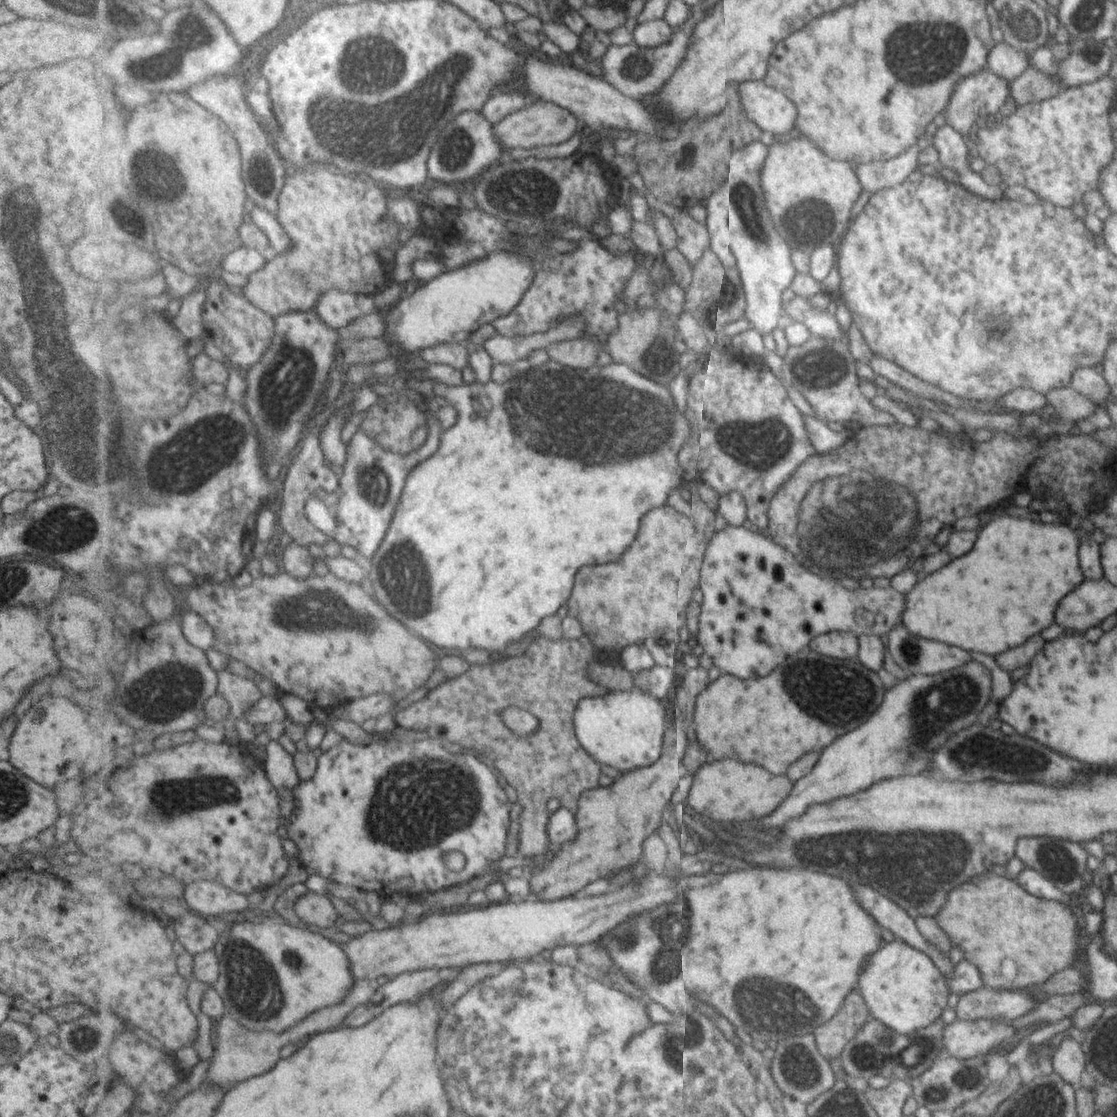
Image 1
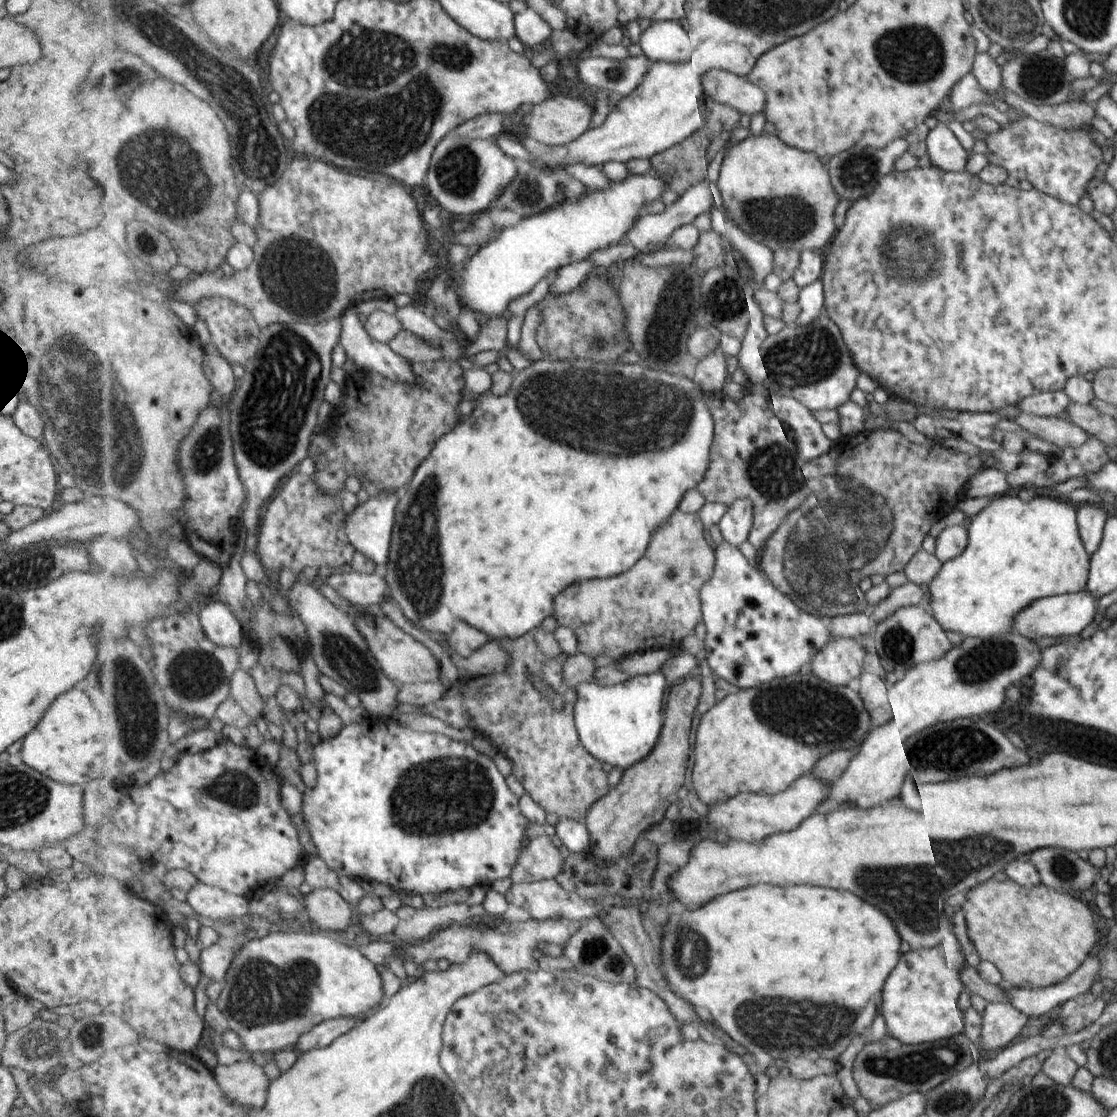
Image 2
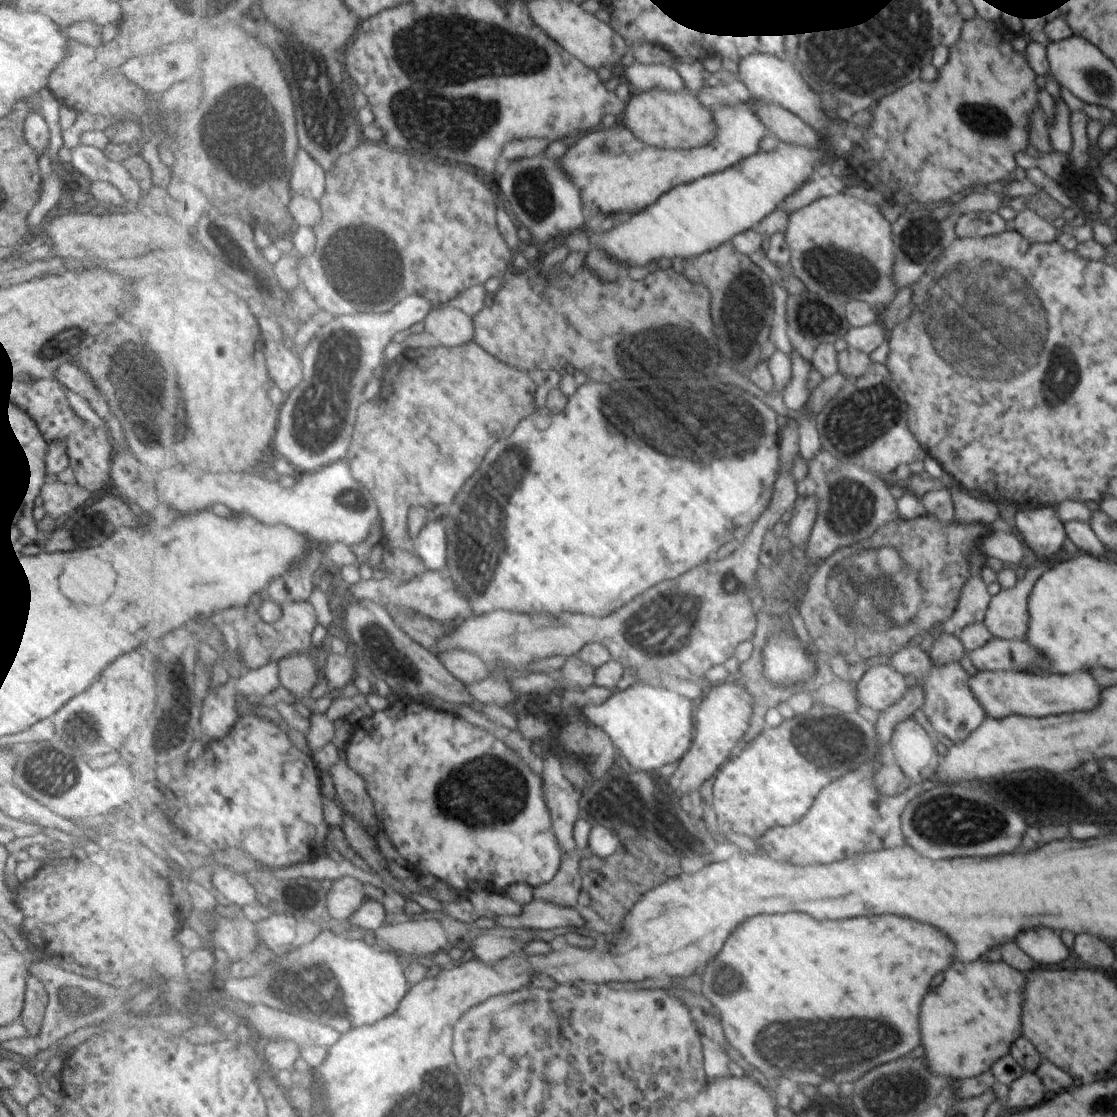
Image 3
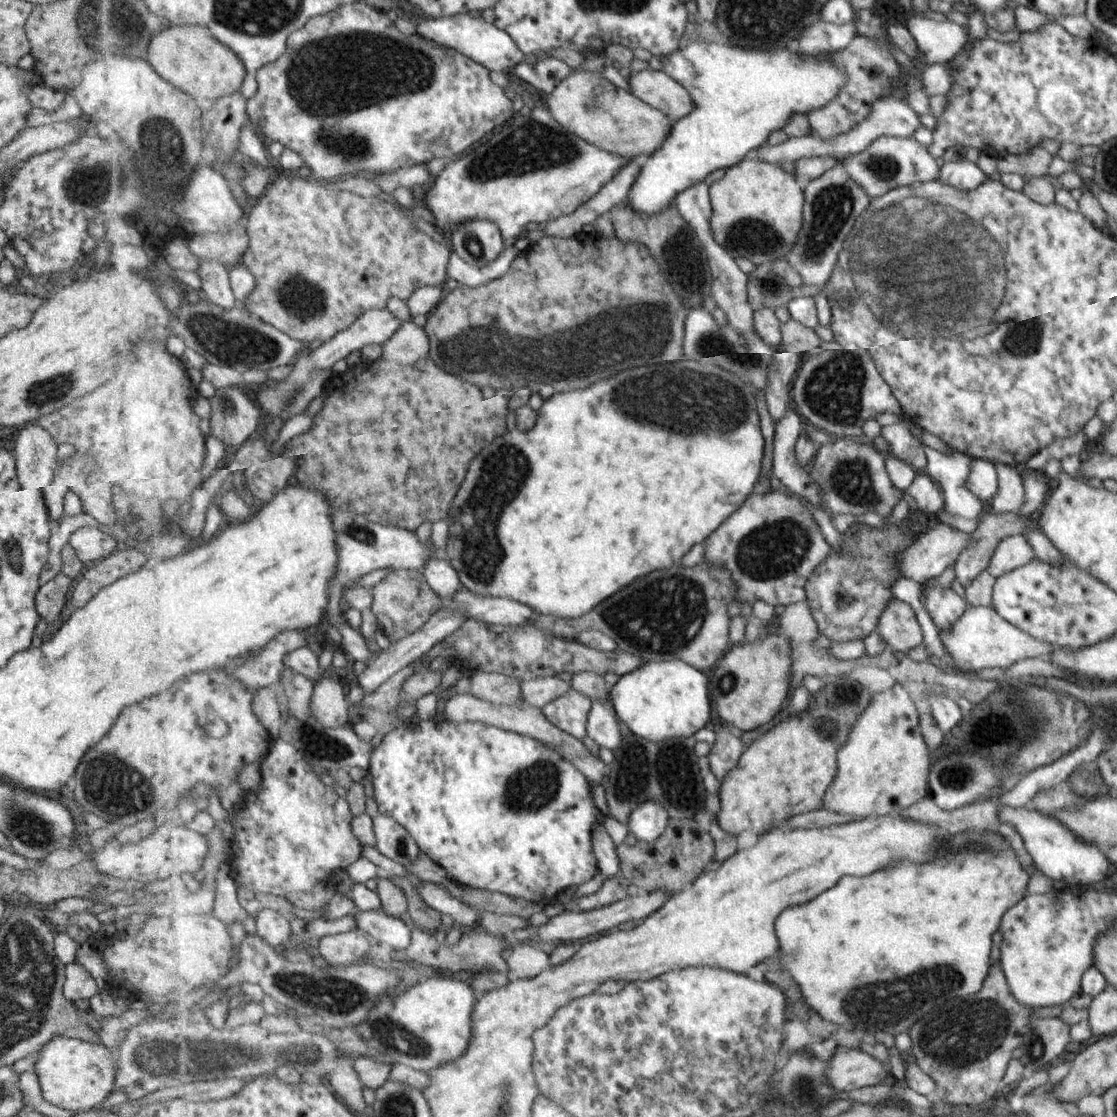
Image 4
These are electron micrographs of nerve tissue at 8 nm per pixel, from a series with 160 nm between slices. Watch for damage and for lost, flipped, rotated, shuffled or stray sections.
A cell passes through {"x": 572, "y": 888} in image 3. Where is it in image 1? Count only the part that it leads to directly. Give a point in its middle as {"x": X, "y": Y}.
{"x": 553, "y": 680}

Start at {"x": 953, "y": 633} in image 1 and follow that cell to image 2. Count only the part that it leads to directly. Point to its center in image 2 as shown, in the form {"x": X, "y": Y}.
{"x": 1017, "y": 551}

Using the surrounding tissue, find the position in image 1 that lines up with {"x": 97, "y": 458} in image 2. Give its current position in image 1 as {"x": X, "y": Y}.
{"x": 92, "y": 456}

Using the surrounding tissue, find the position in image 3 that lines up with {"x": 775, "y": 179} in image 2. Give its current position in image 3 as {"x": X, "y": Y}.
{"x": 860, "y": 238}

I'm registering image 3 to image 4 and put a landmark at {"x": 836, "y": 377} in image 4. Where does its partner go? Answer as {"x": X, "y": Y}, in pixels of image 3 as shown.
{"x": 858, "y": 415}

